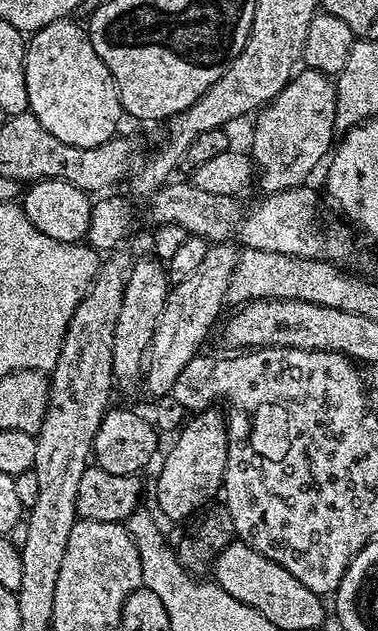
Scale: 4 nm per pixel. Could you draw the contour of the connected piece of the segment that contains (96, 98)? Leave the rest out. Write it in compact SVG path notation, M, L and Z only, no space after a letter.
M72 19L55 21L46 27L42 27L38 32L31 34L30 40L27 42L24 50L24 70L26 71L26 91L28 92L29 110L40 120L42 127L46 127L46 131L50 131L50 135L58 135L58 139L62 139L62 143L70 143L74 147L98 147L102 143L106 143L117 136L118 129L116 129L116 124L119 123L120 117L122 118L122 110L116 84L110 75L110 71L106 67L106 63L102 63L102 59L98 59L98 51L94 51L87 32L85 32L81 26L79 29L79 27L72 22Z

